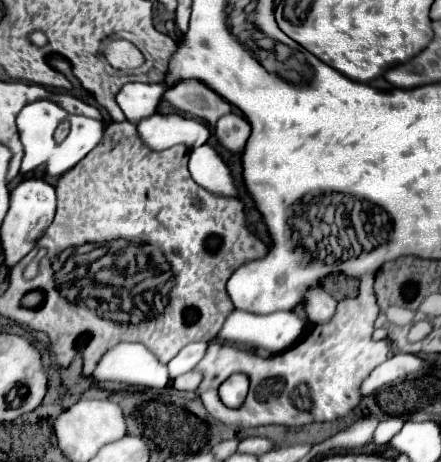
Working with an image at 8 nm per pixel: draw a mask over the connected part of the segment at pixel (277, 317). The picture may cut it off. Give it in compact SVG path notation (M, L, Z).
M234 309L226 317L218 338L230 343L249 344L250 348L262 347L276 354L288 349L300 337L302 329L304 329L304 321L294 311L276 311L268 315L254 315L254 313Z

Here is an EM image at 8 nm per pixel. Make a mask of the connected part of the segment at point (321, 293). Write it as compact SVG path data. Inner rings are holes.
M310 289L304 297L304 303L306 303L308 321L314 325L330 321L336 313L336 299L328 295L324 289Z

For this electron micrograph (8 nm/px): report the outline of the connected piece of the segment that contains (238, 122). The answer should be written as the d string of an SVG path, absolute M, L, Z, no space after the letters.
M228 113L218 119L214 133L226 149L240 153L250 137L250 123L242 115Z

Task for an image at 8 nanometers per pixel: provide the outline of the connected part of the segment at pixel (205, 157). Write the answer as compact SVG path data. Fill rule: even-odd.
M206 143L190 151L188 169L198 185L218 195L236 195L230 169L224 165L220 155Z

